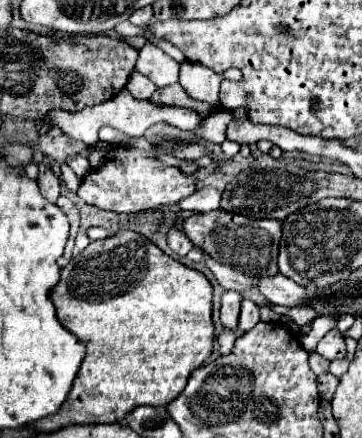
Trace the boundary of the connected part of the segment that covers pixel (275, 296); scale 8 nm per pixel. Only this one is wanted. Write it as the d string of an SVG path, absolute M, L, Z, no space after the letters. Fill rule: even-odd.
M280 272L276 276L260 278L256 288L272 304L280 304L280 306L286 306L286 308L306 306L306 290Z

